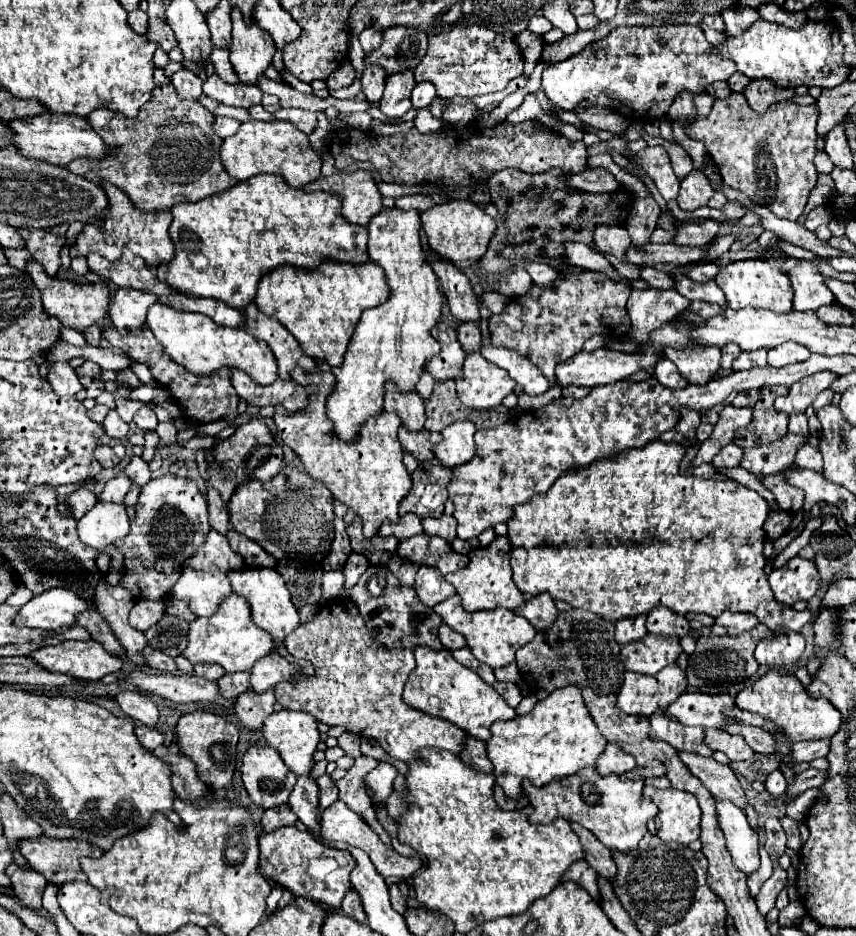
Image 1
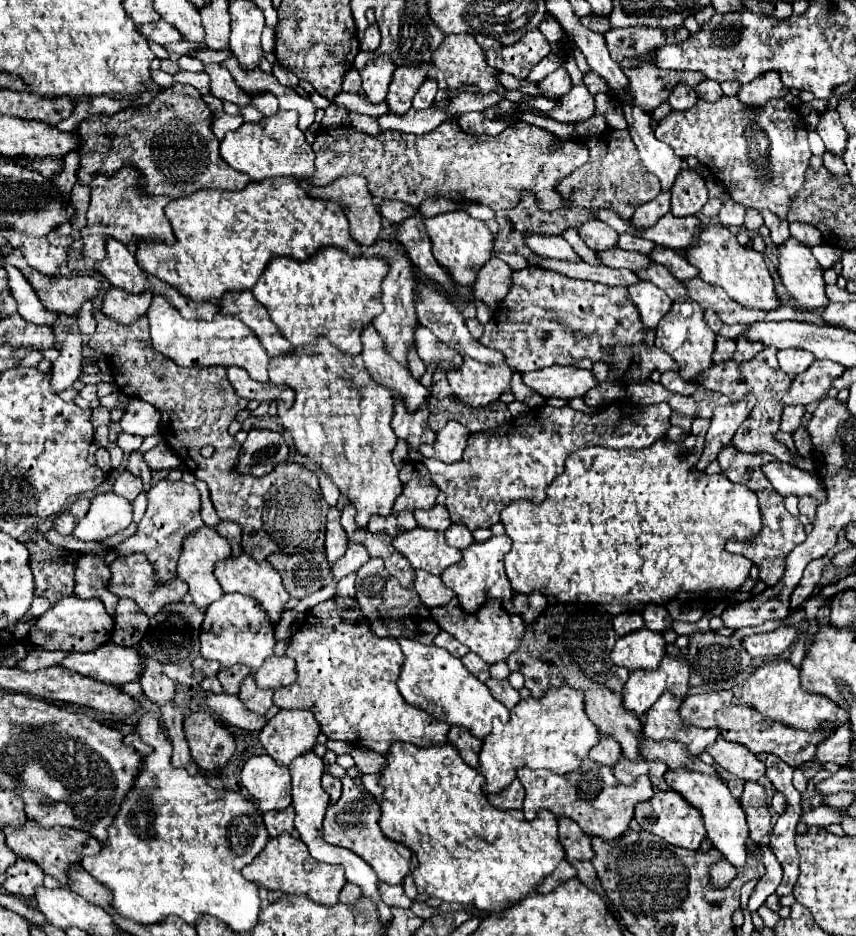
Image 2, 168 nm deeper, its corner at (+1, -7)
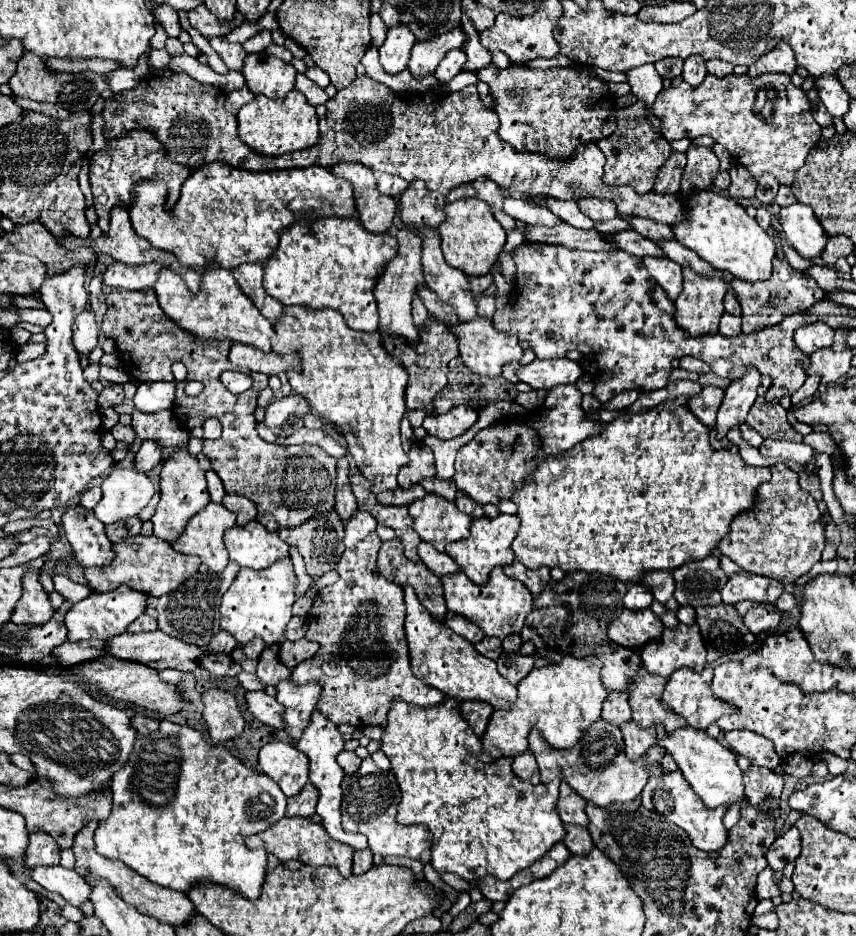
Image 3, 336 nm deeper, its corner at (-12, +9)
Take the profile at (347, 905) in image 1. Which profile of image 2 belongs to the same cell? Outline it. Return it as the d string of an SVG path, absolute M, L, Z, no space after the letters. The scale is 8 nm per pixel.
M347 882L347 884L343 886L341 894L339 894L339 902L351 904L351 902L355 902L359 896L361 896L361 888L357 888L357 884L349 884L349 882Z

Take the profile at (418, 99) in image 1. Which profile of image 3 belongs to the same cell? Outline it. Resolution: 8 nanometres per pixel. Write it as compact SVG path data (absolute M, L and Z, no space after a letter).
M450 50L450 52L444 56L444 60L438 64L436 72L434 72L436 80L442 82L442 84L450 82L456 74L462 72L464 62L466 62L466 54L464 54L462 50Z

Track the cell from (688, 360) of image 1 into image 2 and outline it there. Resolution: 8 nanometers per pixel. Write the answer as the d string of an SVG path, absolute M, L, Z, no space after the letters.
M673 300L671 312L665 314L657 326L657 336L655 336L655 346L665 350L677 364L679 364L679 374L685 380L691 380L695 374L703 372L705 368L713 366L713 348L715 348L715 334L707 326L703 318L703 308L695 300Z

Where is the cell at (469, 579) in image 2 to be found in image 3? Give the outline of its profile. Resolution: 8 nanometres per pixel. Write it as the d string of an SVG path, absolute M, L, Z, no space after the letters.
M500 514L494 520L482 518L482 520L474 520L472 528L470 528L470 536L466 540L454 542L446 546L446 554L450 554L450 558L462 568L462 572L474 582L474 584L486 584L486 580L490 578L490 572L500 566L510 566L514 562L514 552L510 548L512 540L516 538L520 528L520 520L518 516L512 514Z

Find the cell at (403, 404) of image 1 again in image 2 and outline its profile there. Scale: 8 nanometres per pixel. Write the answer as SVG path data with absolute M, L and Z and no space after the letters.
M373 324L365 326L361 340L363 340L361 356L365 360L365 368L369 370L371 378L389 390L399 392L405 400L405 406L411 412L417 410L427 398L427 388L423 388L413 378L413 374L407 366L397 364L397 360L393 360L393 356L389 356L389 352L385 352L385 340L381 340L381 336L377 336L377 330L373 328Z

